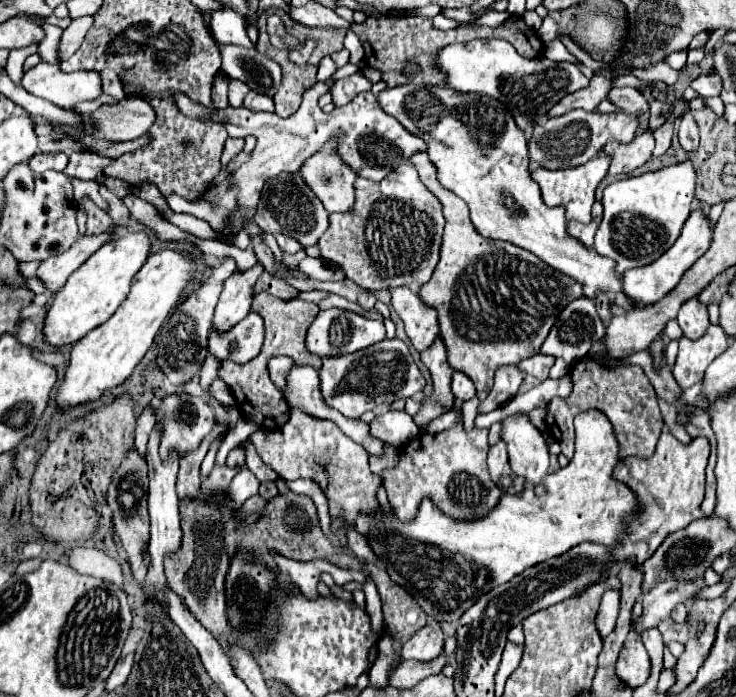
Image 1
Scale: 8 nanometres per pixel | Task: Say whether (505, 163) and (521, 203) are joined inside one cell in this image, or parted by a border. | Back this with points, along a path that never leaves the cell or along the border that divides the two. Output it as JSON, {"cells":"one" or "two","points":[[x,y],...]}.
{"cells":"one","points":[[516,183]]}

